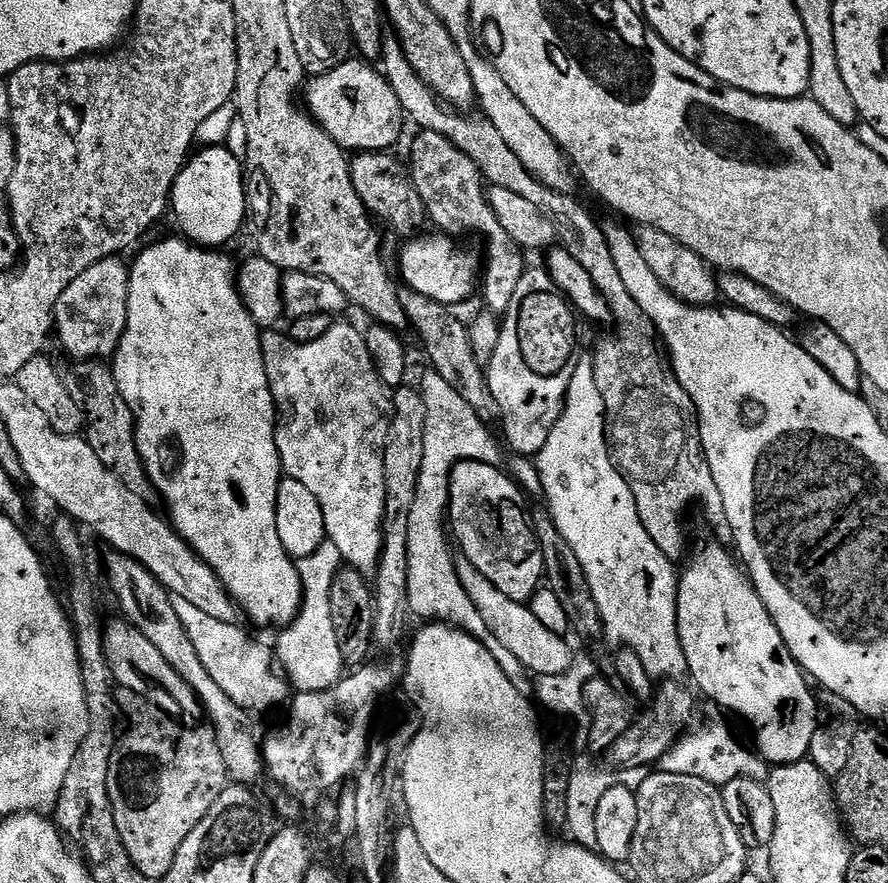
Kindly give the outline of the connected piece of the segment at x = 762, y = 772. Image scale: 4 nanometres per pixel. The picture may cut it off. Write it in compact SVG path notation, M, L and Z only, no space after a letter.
M700 728L697 732L692 730L681 736L670 750L666 750L666 754L662 754L658 762L658 768L666 774L697 776L717 786L734 782L734 778L767 781L769 765L749 748L743 748L724 728Z

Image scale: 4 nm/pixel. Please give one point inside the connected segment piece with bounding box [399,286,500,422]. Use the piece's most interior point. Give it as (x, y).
(445, 338)

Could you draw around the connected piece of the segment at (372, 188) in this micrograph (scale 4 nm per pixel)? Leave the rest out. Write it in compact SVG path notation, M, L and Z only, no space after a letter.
M361 151L351 157L350 167L354 190L358 190L364 207L377 221L385 220L396 232L412 232L420 223L425 223L426 209L420 201L420 195L412 187L412 177L405 165L403 168L392 154L387 151Z

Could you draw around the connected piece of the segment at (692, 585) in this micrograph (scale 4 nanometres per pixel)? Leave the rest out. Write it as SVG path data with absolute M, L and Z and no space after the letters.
M708 544L701 552L693 554L692 561L690 556L687 561L688 569L679 573L676 617L678 638L686 654L688 672L696 675L695 687L701 693L704 691L710 699L717 700L724 708L741 712L752 723L752 728L756 731L755 747L769 765L796 764L807 757L810 738L814 738L818 719L816 696L808 689L809 677L790 654L778 626L770 618L752 581L738 567L737 557L729 552L716 544Z

